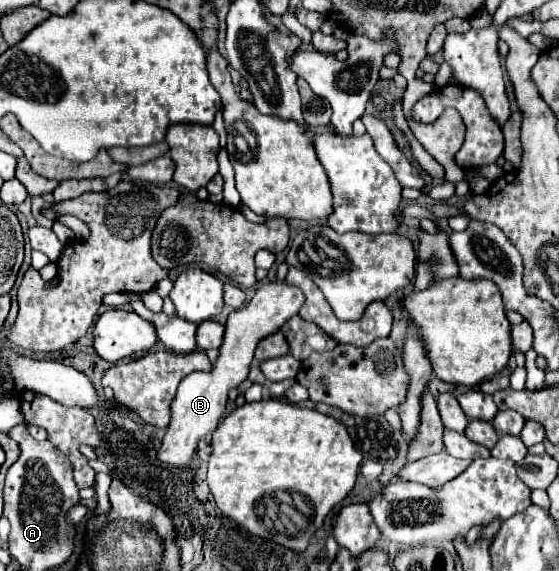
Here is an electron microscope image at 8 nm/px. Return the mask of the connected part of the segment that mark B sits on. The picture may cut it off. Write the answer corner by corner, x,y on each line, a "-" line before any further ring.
276,280
276,282
262,284
256,290
254,298
244,308
234,310
228,316
224,342
220,346
220,356
212,366
212,370
208,374
192,372
178,386
178,394
174,398
174,408
172,408
172,420
164,434
162,446
156,452
156,458
160,462
176,468
184,468
192,464
192,456
198,450
198,442
218,428
218,422
228,402
228,390
236,388
242,380
246,380
246,372
254,360
254,348
258,340
278,332
290,318
298,316
302,304
304,304
304,294
298,286

